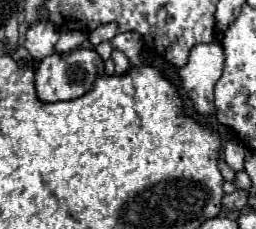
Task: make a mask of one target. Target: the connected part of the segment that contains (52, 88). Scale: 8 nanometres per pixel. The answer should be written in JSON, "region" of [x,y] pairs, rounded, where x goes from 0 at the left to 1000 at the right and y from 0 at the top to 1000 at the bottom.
{"region":[[[297,214],[273,231],[211,231],[172,249],[172,266],[141,275],[141,415],[164,450],[227,450],[227,441],[281,441],[320,424],[367,380],[367,354],[398,328],[391,310],[391,240],[367,214]]]}

